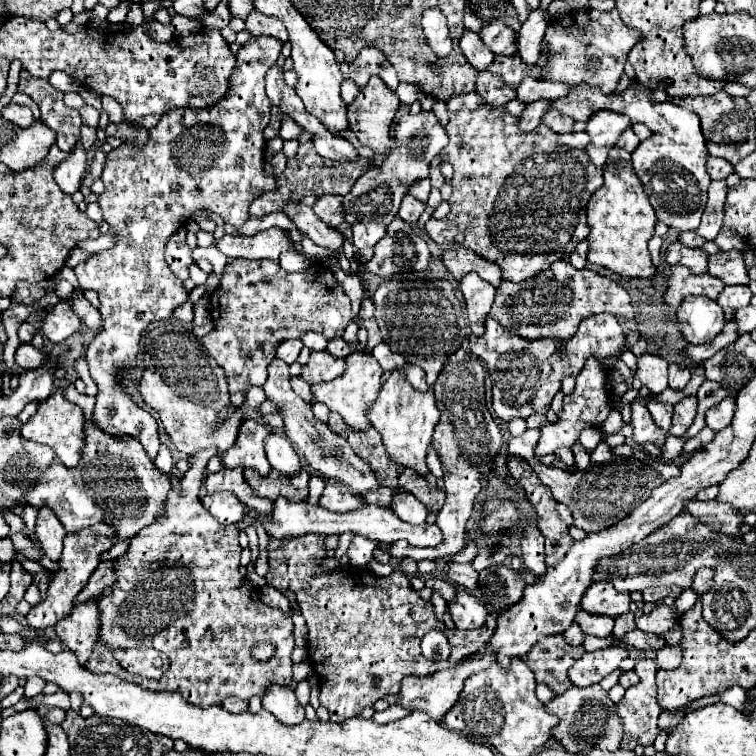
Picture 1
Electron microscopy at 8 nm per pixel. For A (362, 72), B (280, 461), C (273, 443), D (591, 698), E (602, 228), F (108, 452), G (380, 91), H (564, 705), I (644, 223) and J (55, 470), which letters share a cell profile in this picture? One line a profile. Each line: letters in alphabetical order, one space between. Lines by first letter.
A
B C
D H
E I
F J
G

